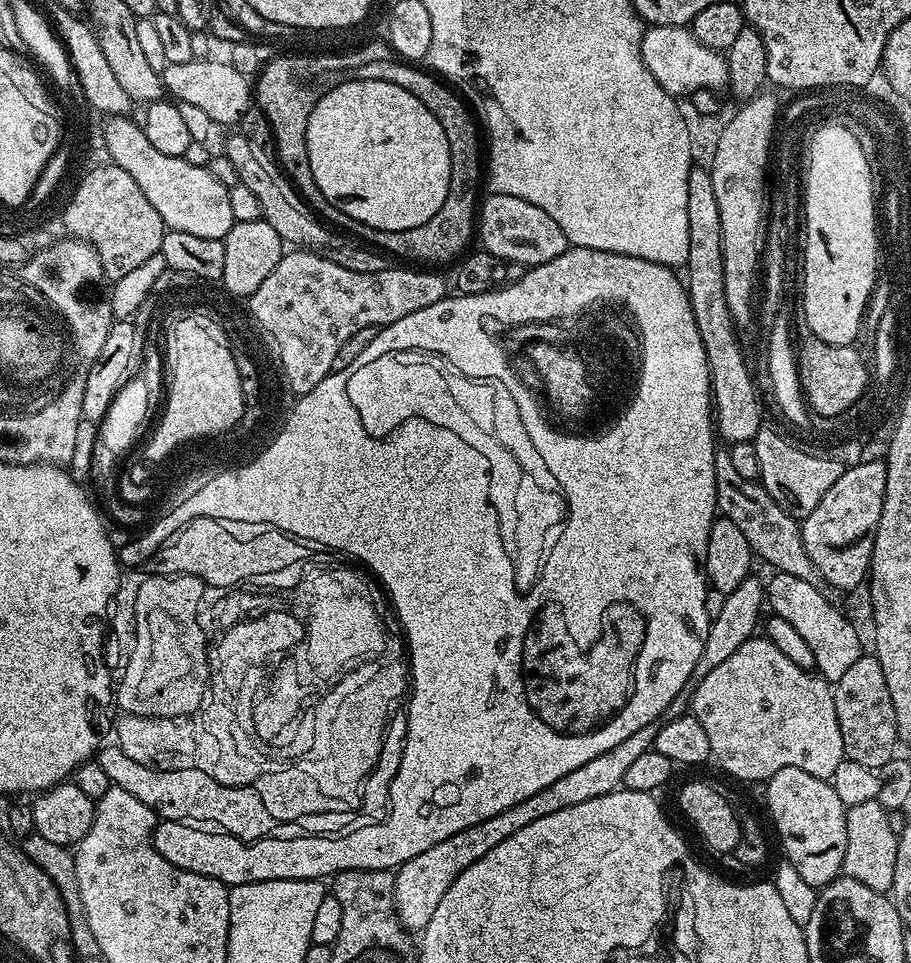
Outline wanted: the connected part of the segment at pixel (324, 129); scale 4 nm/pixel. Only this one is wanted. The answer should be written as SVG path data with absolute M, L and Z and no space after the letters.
M350 78L345 84L337 83L335 86L329 87L328 91L318 98L317 105L310 114L309 126L306 127L306 145L309 150L310 170L314 174L314 182L318 186L318 190L322 190L325 199L343 213L350 214L350 218L371 228L405 232L414 226L422 226L427 220L434 218L434 214L438 214L438 210L448 197L450 142L446 142L446 130L442 130L442 126L438 126L438 118L434 118L434 114L430 114L430 110L426 110L426 106L422 106L422 102L418 102L418 98L414 98L414 94L410 94L402 86L394 86L394 82Z

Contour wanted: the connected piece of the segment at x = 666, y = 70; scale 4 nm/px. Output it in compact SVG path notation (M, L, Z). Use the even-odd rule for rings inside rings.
M645 27L640 57L646 70L658 78L658 86L677 98L688 98L692 92L703 88L720 90L720 87L723 89L728 83L727 59L712 48L702 46L702 42L698 42L698 38L694 38L687 27Z

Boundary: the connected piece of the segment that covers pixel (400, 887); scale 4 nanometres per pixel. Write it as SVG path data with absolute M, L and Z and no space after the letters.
M655 723L642 726L642 730L634 730L630 738L618 742L618 746L610 746L610 750L602 750L598 758L590 758L590 762L582 762L578 770L570 770L570 774L562 774L558 782L550 782L538 794L530 794L526 802L518 802L518 806L510 806L510 810L502 810L502 814L494 814L494 818L486 818L486 822L478 822L478 826L466 826L466 830L458 830L458 834L450 834L446 842L438 842L438 846L430 846L430 850L422 850L422 854L410 858L410 862L395 869L396 916L403 928L413 934L423 933L424 927L434 918L434 910L438 902L442 902L442 894L454 886L454 878L466 870L466 866L474 866L478 858L490 854L498 842L506 842L510 834L518 834L522 826L530 826L530 822L538 822L538 818L546 818L546 814L555 814L557 810L566 810L566 806L578 806L578 802L590 802L590 798L602 798L602 794L617 791L623 785L626 770L641 754L646 754L656 742Z

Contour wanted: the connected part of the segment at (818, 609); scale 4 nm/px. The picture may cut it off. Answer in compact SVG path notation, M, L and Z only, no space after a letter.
M773 573L766 584L766 602L773 615L784 618L803 637L815 656L815 669L829 683L835 684L850 670L860 656L864 654L862 640L853 624L820 592L817 585L809 584L804 579L795 578L794 575Z

